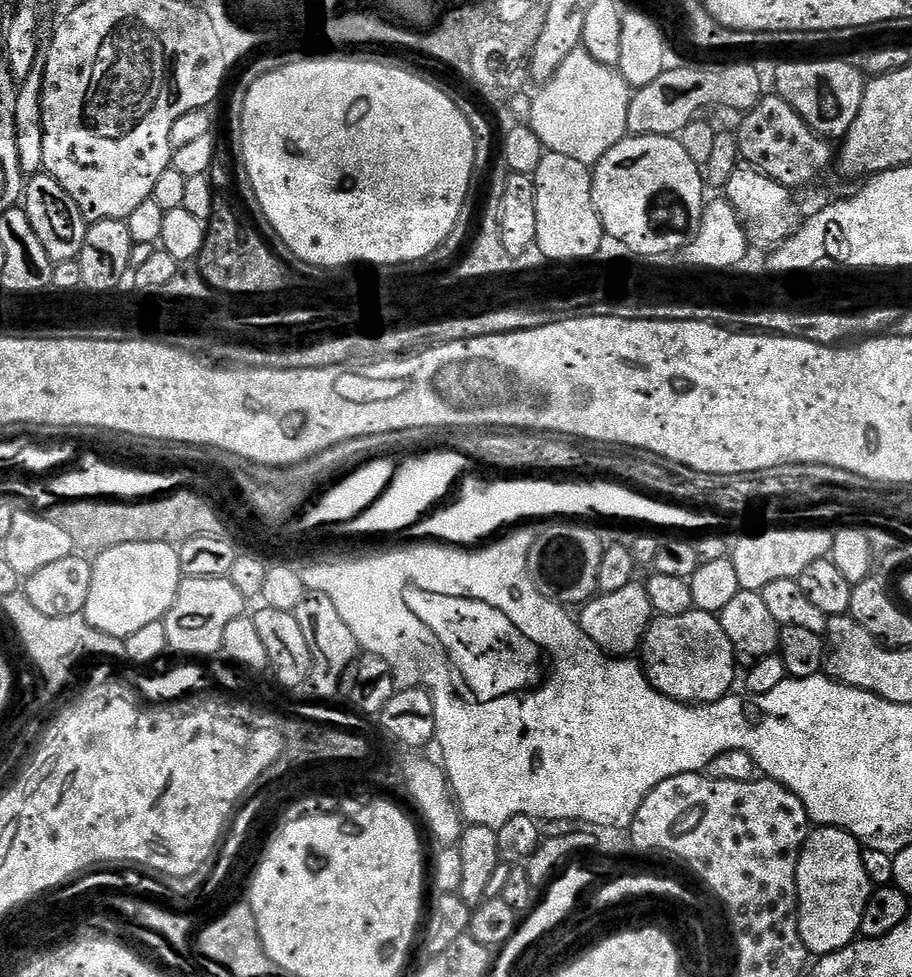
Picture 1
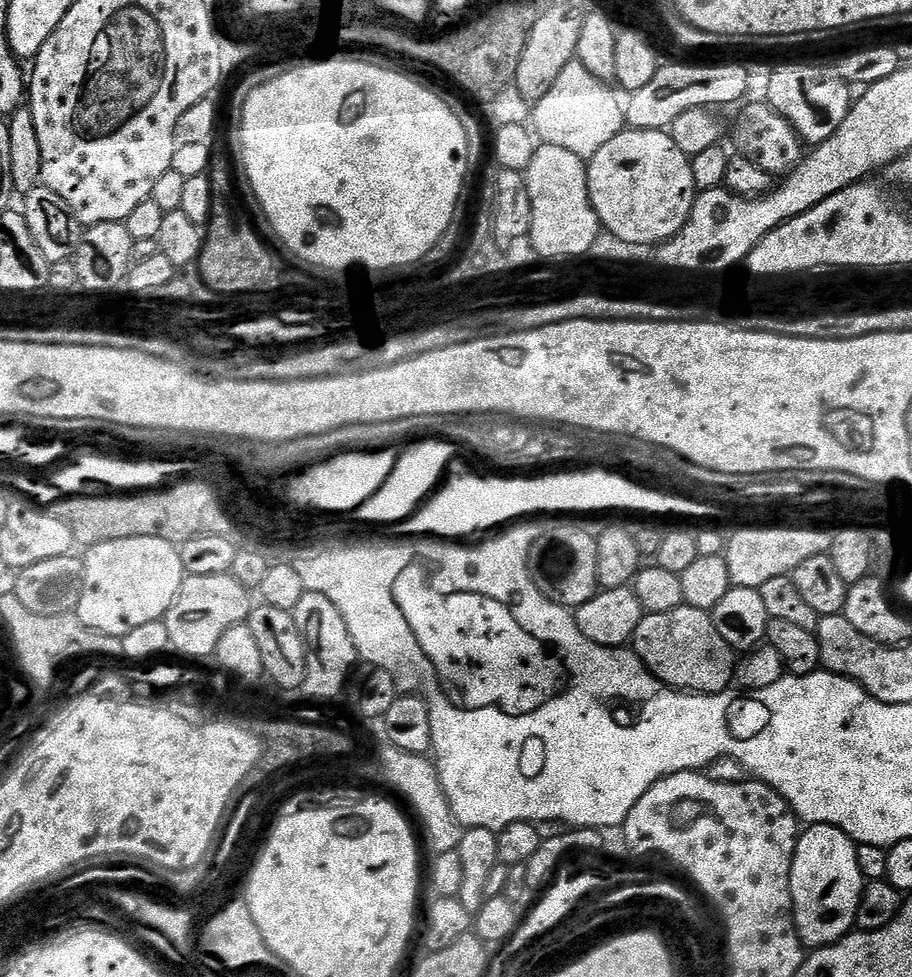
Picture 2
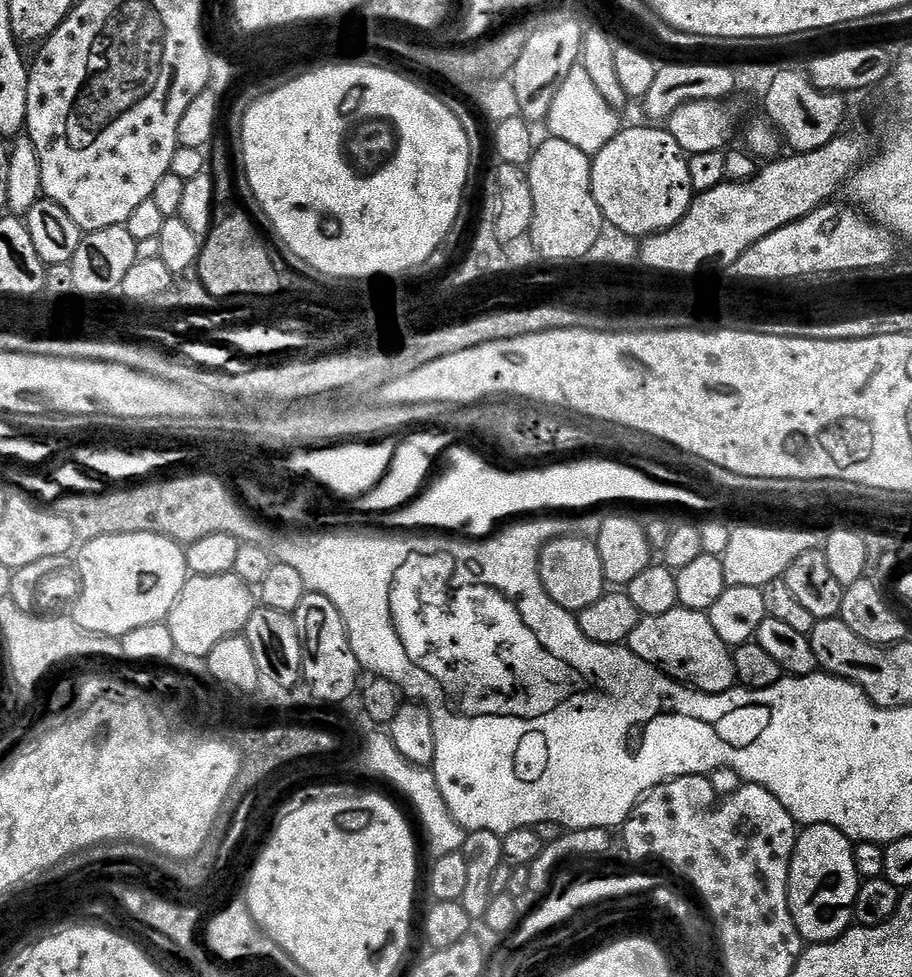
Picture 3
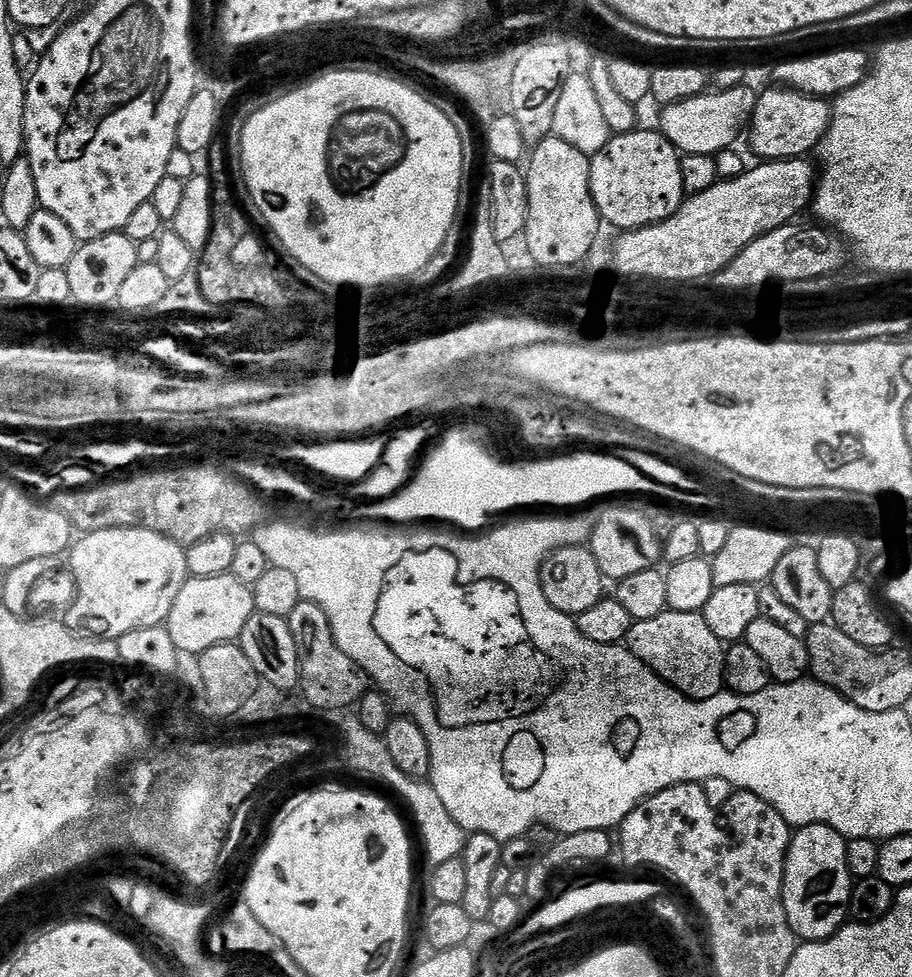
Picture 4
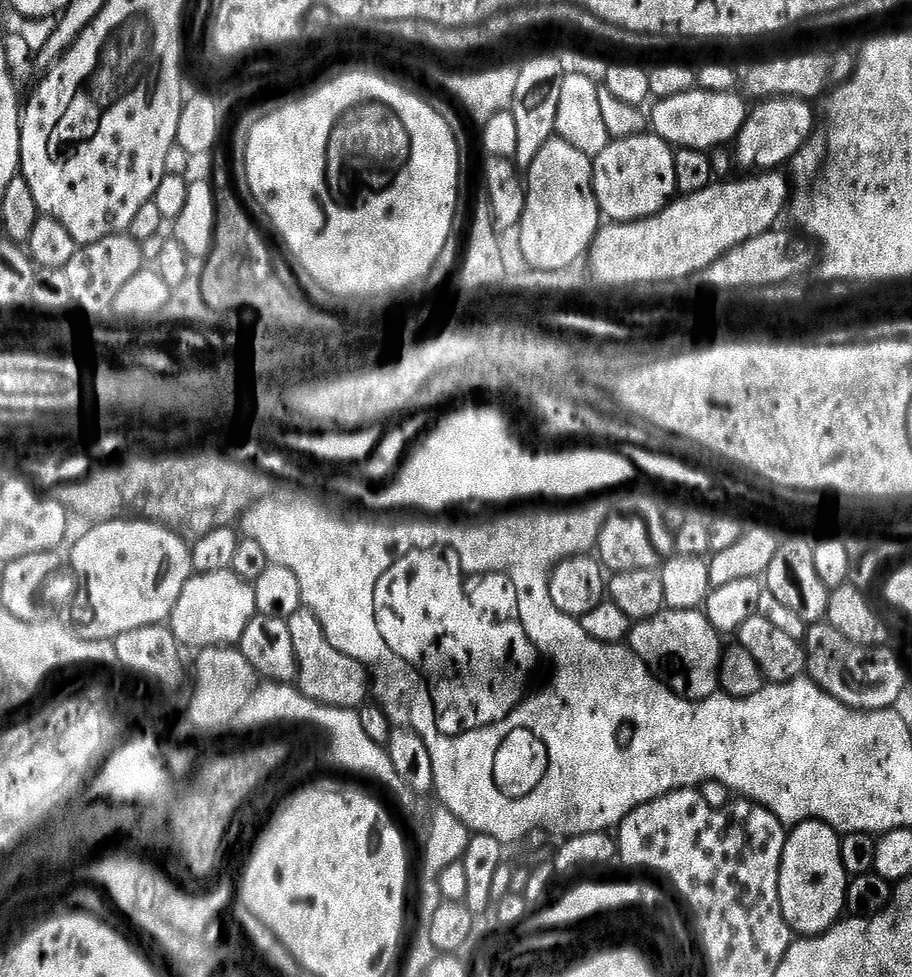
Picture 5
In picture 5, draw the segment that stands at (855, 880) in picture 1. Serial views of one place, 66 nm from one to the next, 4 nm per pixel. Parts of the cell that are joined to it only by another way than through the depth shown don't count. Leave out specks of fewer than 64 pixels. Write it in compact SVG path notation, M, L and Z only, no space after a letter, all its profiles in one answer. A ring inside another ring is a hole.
M807 820L795 825L788 832L788 841L782 850L782 866L778 878L778 898L782 902L782 914L797 937L821 936L845 915L846 890L850 879L842 866L842 850L840 849L841 833L823 824L820 820Z

